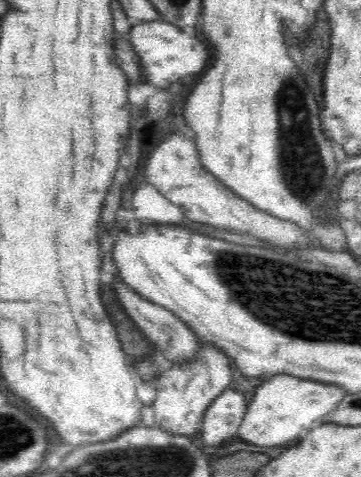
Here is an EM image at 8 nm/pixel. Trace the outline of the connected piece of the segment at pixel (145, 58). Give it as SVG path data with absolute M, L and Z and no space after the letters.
M151 21L132 25L129 41L139 57L139 65L143 69L145 82L162 89L167 89L179 78L190 79L207 68L211 58L209 44L199 37L195 37L190 30L182 29L167 21Z

